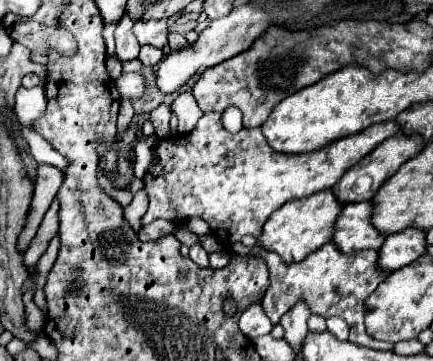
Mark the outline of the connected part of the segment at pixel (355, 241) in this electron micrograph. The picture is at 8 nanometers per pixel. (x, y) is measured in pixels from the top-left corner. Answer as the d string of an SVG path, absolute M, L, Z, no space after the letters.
M372 200L344 206L336 222L336 234L332 240L344 254L368 248L380 250L386 234L380 234L376 226L372 226L372 210L374 210Z

